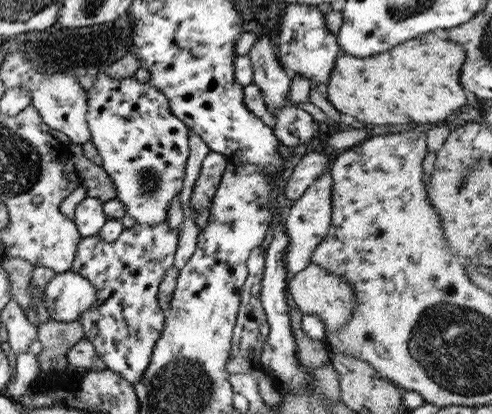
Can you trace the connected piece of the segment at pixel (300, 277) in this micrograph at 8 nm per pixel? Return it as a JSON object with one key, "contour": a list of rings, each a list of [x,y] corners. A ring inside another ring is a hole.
{"contour":[[[309,263],[303,270],[290,276],[286,281],[286,288],[299,312],[319,316],[325,327],[325,336],[347,323],[347,319],[351,317],[351,309],[357,310],[357,302],[347,280],[319,268],[317,264]]]}

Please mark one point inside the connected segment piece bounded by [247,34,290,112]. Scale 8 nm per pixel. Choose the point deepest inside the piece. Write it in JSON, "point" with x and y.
{"point":[274,85]}

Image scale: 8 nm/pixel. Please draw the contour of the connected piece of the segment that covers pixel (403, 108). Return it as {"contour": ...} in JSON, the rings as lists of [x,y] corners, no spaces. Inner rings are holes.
{"contour":[[[426,33],[393,46],[389,52],[381,52],[371,58],[355,58],[339,52],[323,94],[327,101],[340,113],[349,114],[358,122],[367,124],[427,124],[439,122],[451,116],[457,108],[465,106],[469,94],[459,86],[459,68],[465,62],[463,49],[448,39],[439,40],[433,33]]]}

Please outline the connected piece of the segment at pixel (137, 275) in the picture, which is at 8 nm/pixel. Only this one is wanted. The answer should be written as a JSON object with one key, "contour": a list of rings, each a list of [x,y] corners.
{"contour":[[[163,220],[153,228],[135,223],[130,228],[123,229],[113,242],[101,242],[99,234],[95,234],[87,238],[80,237],[75,248],[70,271],[87,280],[89,285],[95,288],[95,301],[89,305],[89,309],[79,313],[78,321],[83,328],[84,338],[93,344],[95,354],[107,369],[116,372],[132,385],[141,382],[155,341],[163,328],[165,313],[159,308],[156,295],[165,269],[174,261],[177,237],[179,230],[171,230],[168,220]]]}

